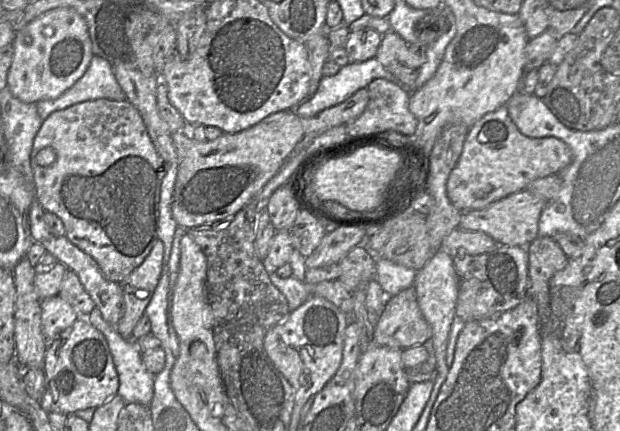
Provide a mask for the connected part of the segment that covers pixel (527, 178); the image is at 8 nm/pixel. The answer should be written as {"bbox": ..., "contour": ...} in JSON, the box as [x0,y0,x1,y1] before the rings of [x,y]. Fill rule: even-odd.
{"bbox":[447,106,572,212],"contour":[[[501,106],[469,128],[461,155],[447,180],[447,195],[460,212],[480,210],[526,189],[535,179],[558,174],[571,161],[572,151],[565,142],[555,137],[524,136],[513,123],[506,106]]]}

